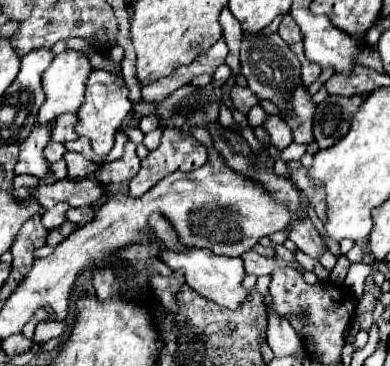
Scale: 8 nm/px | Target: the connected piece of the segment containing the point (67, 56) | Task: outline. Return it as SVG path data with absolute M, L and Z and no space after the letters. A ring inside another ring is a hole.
M70 49L58 53L52 59L50 67L42 73L42 87L46 93L46 101L42 103L42 107L38 111L36 125L48 125L62 113L76 113L78 107L84 103L84 89L86 89L86 79L88 79L90 71L92 71L92 65L86 59L86 55L82 55L78 51L70 51Z

